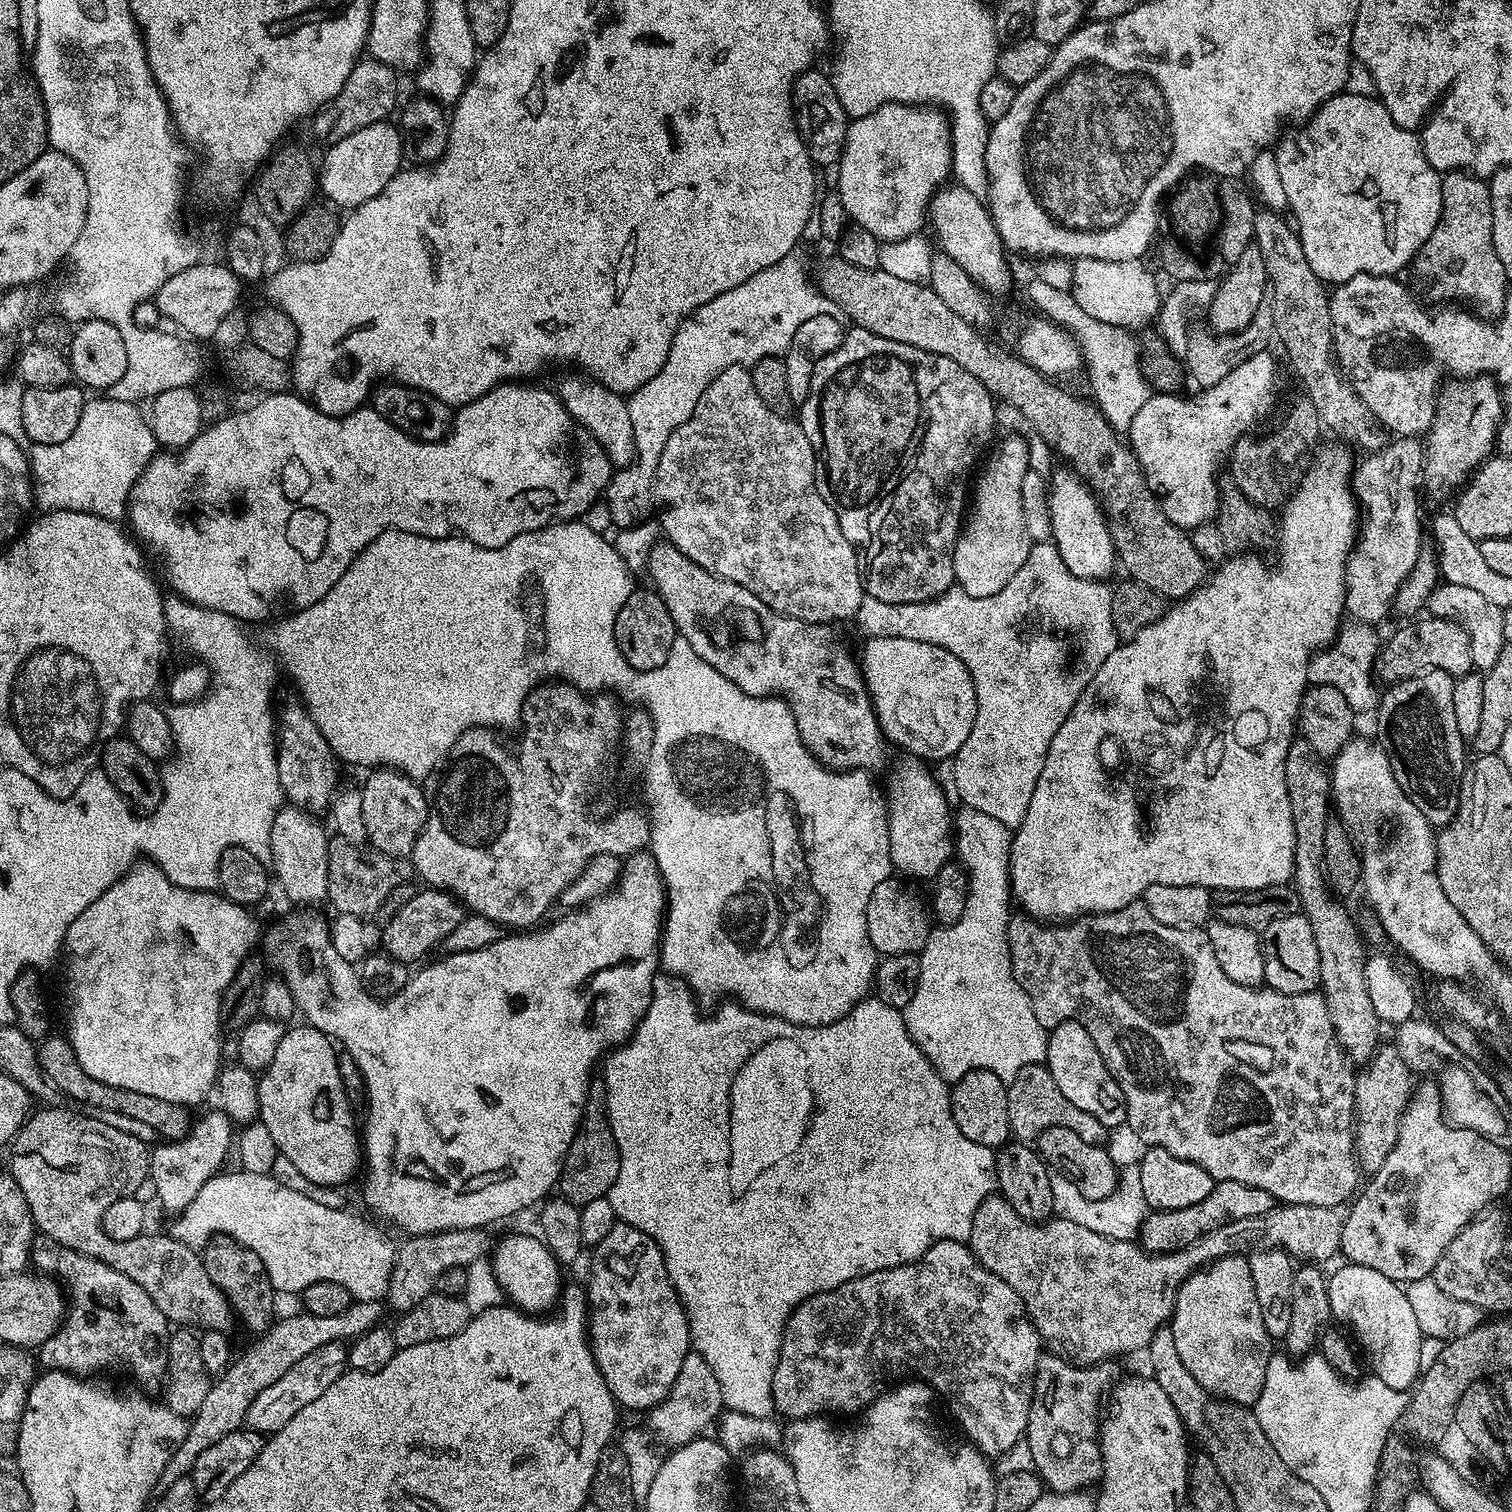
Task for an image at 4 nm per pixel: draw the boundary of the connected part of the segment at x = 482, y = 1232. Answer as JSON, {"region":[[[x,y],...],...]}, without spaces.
{"region":[[[467,1228],[466,1230],[450,1230],[449,1232],[430,1232],[426,1236],[413,1236],[405,1239],[404,1245],[399,1245],[396,1253],[396,1261],[390,1274],[388,1291],[386,1293],[386,1304],[396,1314],[409,1312],[422,1298],[432,1295],[435,1283],[445,1270],[450,1267],[468,1268],[476,1260],[483,1260],[493,1251],[494,1236],[492,1240],[491,1231],[488,1228]]]}

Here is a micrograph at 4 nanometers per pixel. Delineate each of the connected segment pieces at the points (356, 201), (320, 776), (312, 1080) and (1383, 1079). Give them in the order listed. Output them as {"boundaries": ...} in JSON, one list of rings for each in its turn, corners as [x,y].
{"boundaries":[[[[392,122],[371,124],[366,126],[364,130],[354,130],[354,134],[342,138],[338,143],[327,145],[325,152],[328,153],[325,154],[324,161],[318,164],[320,171],[318,192],[319,195],[322,194],[329,200],[329,202],[327,201],[329,205],[337,204],[337,206],[332,206],[337,209],[344,208],[343,210],[355,210],[358,206],[362,206],[362,202],[370,202],[370,198],[374,198],[374,194],[381,192],[386,186],[386,182],[390,182],[395,178],[396,173],[401,171],[402,161],[404,160],[400,130]]],[[[303,703],[288,704],[278,712],[278,739],[276,742],[276,765],[278,778],[289,805],[305,812],[320,814],[332,803],[332,797],[341,787],[340,768],[332,748],[318,730],[314,718]]],[[[289,1027],[274,1053],[274,1060],[259,1077],[257,1094],[259,1115],[258,1120],[265,1124],[274,1138],[274,1145],[279,1155],[290,1158],[294,1167],[301,1170],[303,1177],[310,1178],[314,1183],[328,1188],[339,1189],[356,1171],[362,1168],[358,1159],[358,1149],[362,1140],[358,1135],[358,1120],[351,1110],[352,1104],[348,1091],[343,1087],[342,1074],[338,1070],[340,1056],[332,1056],[334,1044],[329,1037],[317,1028]]],[[[1392,1042],[1381,1043],[1371,1060],[1363,1065],[1362,1071],[1357,1075],[1356,1089],[1354,1090],[1354,1098],[1356,1099],[1354,1151],[1361,1169],[1375,1170],[1380,1168],[1382,1162],[1386,1162],[1386,1154],[1390,1154],[1390,1150],[1394,1150],[1394,1142],[1398,1142],[1400,1116],[1404,1113],[1406,1105],[1412,1101],[1414,1091],[1412,1079],[1414,1079],[1412,1069],[1406,1066],[1406,1062],[1402,1062],[1402,1054],[1396,1049],[1395,1043]]]]}

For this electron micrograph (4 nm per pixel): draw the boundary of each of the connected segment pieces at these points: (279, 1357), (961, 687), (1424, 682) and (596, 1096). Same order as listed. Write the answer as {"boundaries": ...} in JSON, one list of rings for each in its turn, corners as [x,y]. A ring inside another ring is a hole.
{"boundaries":[[[[353,1300],[342,1314],[334,1314],[324,1318],[322,1314],[310,1314],[303,1310],[297,1311],[297,1316],[284,1316],[275,1321],[269,1328],[255,1337],[256,1340],[240,1357],[238,1355],[219,1375],[212,1380],[212,1388],[206,1394],[202,1406],[194,1413],[194,1419],[188,1425],[186,1438],[175,1445],[172,1457],[166,1462],[166,1470],[162,1470],[159,1487],[168,1489],[174,1482],[187,1477],[191,1473],[194,1462],[202,1450],[214,1446],[218,1438],[226,1438],[226,1434],[237,1431],[245,1423],[250,1402],[266,1386],[274,1386],[294,1362],[302,1362],[306,1354],[318,1350],[327,1344],[351,1342],[356,1337],[366,1334],[371,1328],[377,1327],[386,1313],[386,1308],[380,1300]]],[[[874,636],[863,641],[864,653],[859,653],[860,671],[864,673],[864,687],[872,697],[876,719],[885,737],[905,748],[907,755],[921,761],[936,760],[948,762],[956,751],[970,738],[974,718],[978,710],[976,687],[972,681],[972,669],[968,668],[950,650],[934,646],[930,642],[918,642],[914,638],[894,638],[893,636]]],[[[1431,668],[1429,672],[1396,681],[1387,689],[1388,693],[1379,697],[1374,712],[1375,735],[1390,758],[1398,786],[1402,786],[1436,830],[1446,827],[1458,810],[1460,780],[1466,767],[1466,742],[1458,734],[1458,722],[1454,719],[1455,685],[1450,674]]],[[[598,1080],[593,1081],[588,1088],[579,1130],[564,1158],[558,1181],[559,1195],[579,1208],[584,1208],[586,1204],[598,1199],[601,1201],[617,1180],[620,1155],[617,1152],[613,1132],[610,1130],[607,1109],[608,1096],[605,1094],[603,1083]]]]}

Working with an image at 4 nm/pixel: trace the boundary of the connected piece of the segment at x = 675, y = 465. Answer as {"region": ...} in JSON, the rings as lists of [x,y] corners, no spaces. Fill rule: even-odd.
{"region":[[[735,364],[722,370],[722,374],[718,374],[718,378],[714,378],[714,382],[710,382],[706,394],[702,394],[702,398],[698,398],[698,406],[694,406],[694,414],[690,414],[688,421],[682,426],[678,426],[678,430],[674,430],[674,434],[670,434],[670,442],[666,442],[666,450],[662,450],[662,458],[658,462],[656,481],[652,491],[654,508],[658,516],[660,512],[659,527],[666,537],[667,543],[674,545],[682,554],[686,554],[686,558],[690,558],[708,572],[715,573],[724,580],[729,580],[750,590],[758,598],[762,598],[762,602],[766,602],[766,606],[770,606],[776,612],[781,612],[784,616],[793,616],[809,622],[851,621],[866,594],[862,579],[862,565],[855,548],[846,538],[846,534],[842,534],[842,526],[838,522],[834,510],[825,502],[822,494],[818,494],[815,471],[816,452],[810,446],[810,438],[806,438],[799,423],[795,419],[774,414],[774,410],[767,408],[762,402],[762,398],[758,398],[758,390],[754,390],[751,371],[745,365]]]}

